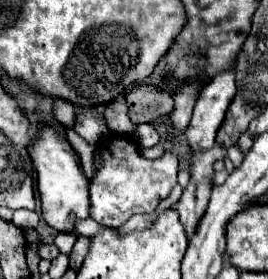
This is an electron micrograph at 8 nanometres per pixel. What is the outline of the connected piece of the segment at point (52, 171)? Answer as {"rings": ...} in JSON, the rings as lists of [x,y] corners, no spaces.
{"rings":[[[40,127],[38,139],[34,139],[34,145],[30,147],[30,157],[38,173],[38,191],[46,223],[60,233],[74,233],[74,223],[90,217],[90,181],[78,163],[78,155],[68,145],[64,133],[56,133],[52,127]]]}

